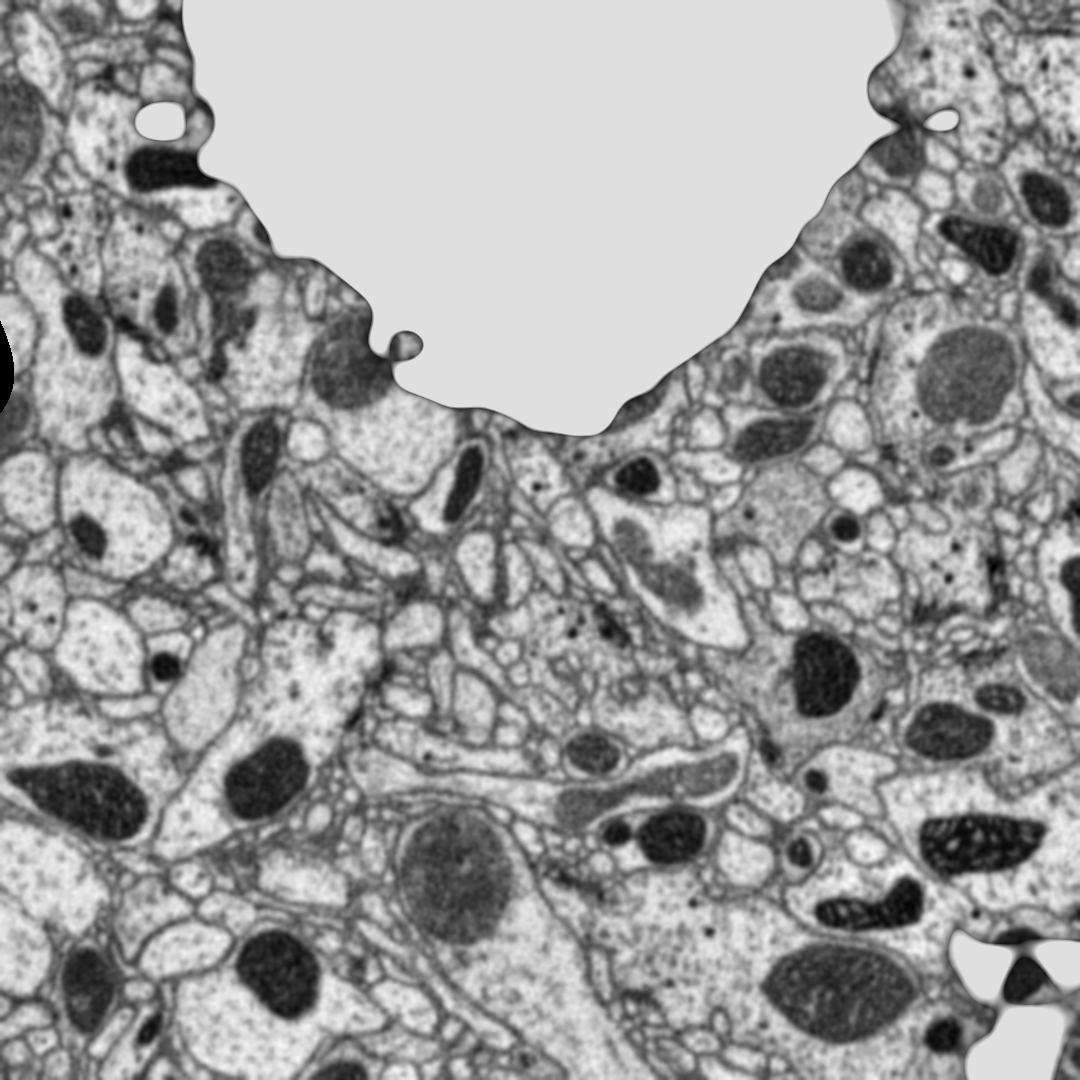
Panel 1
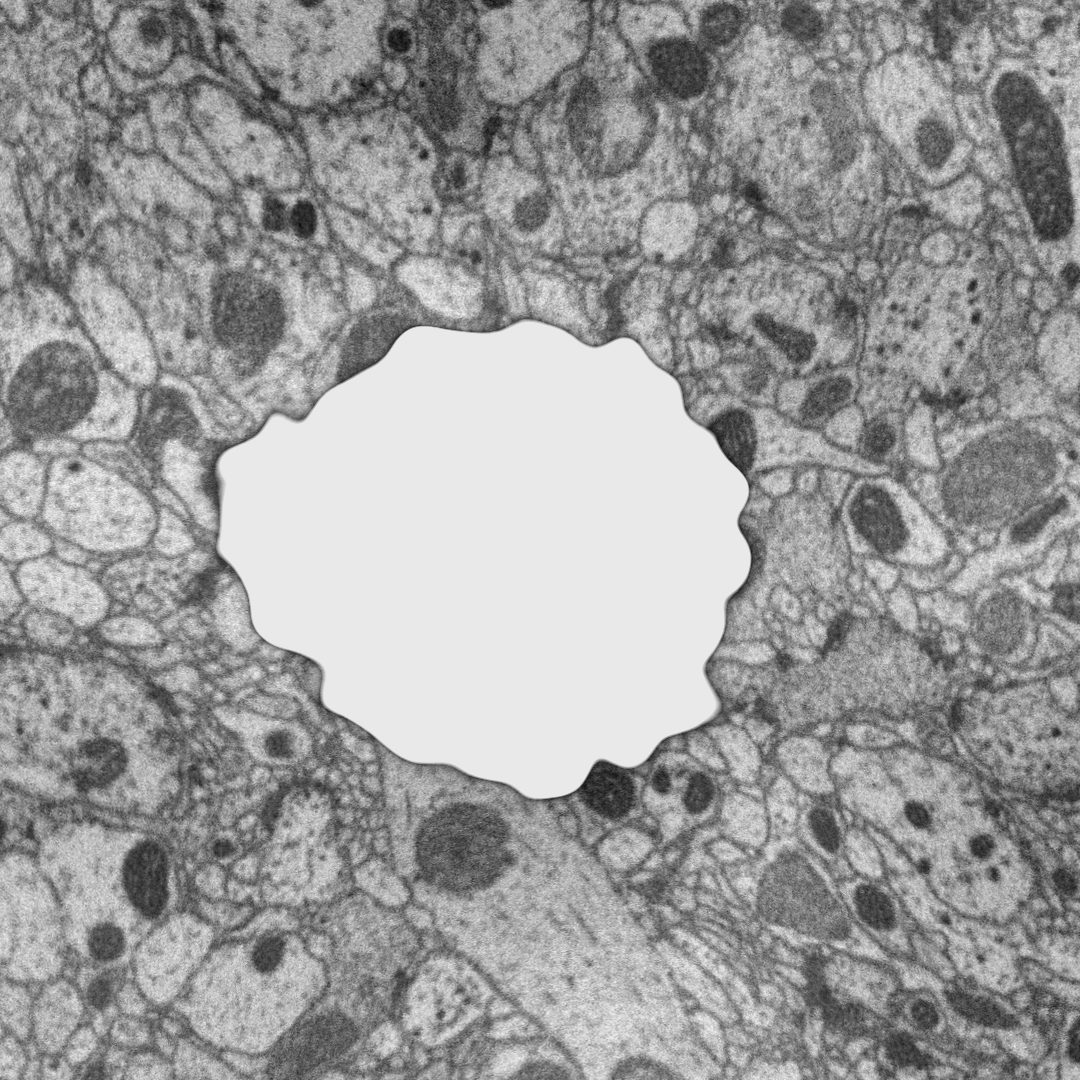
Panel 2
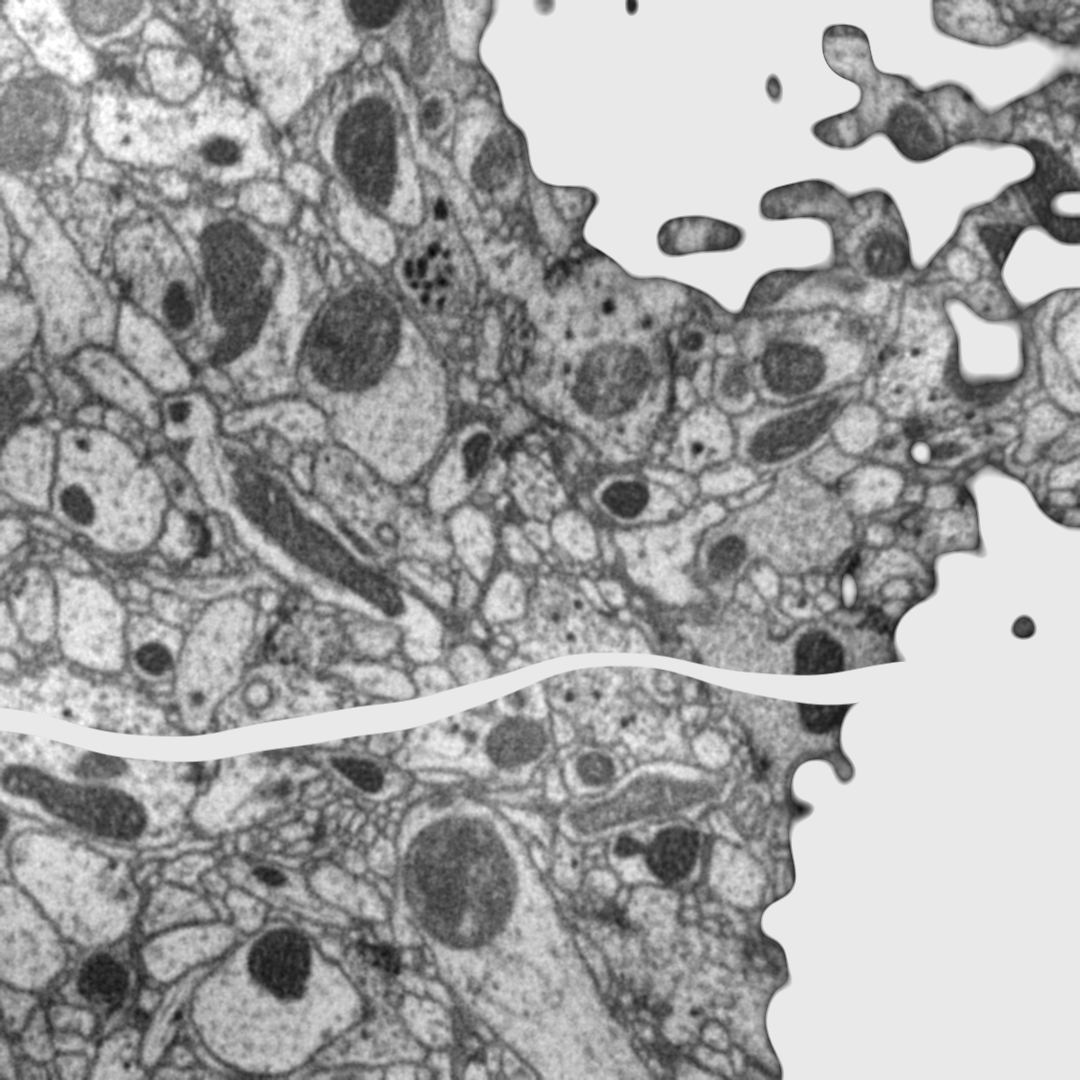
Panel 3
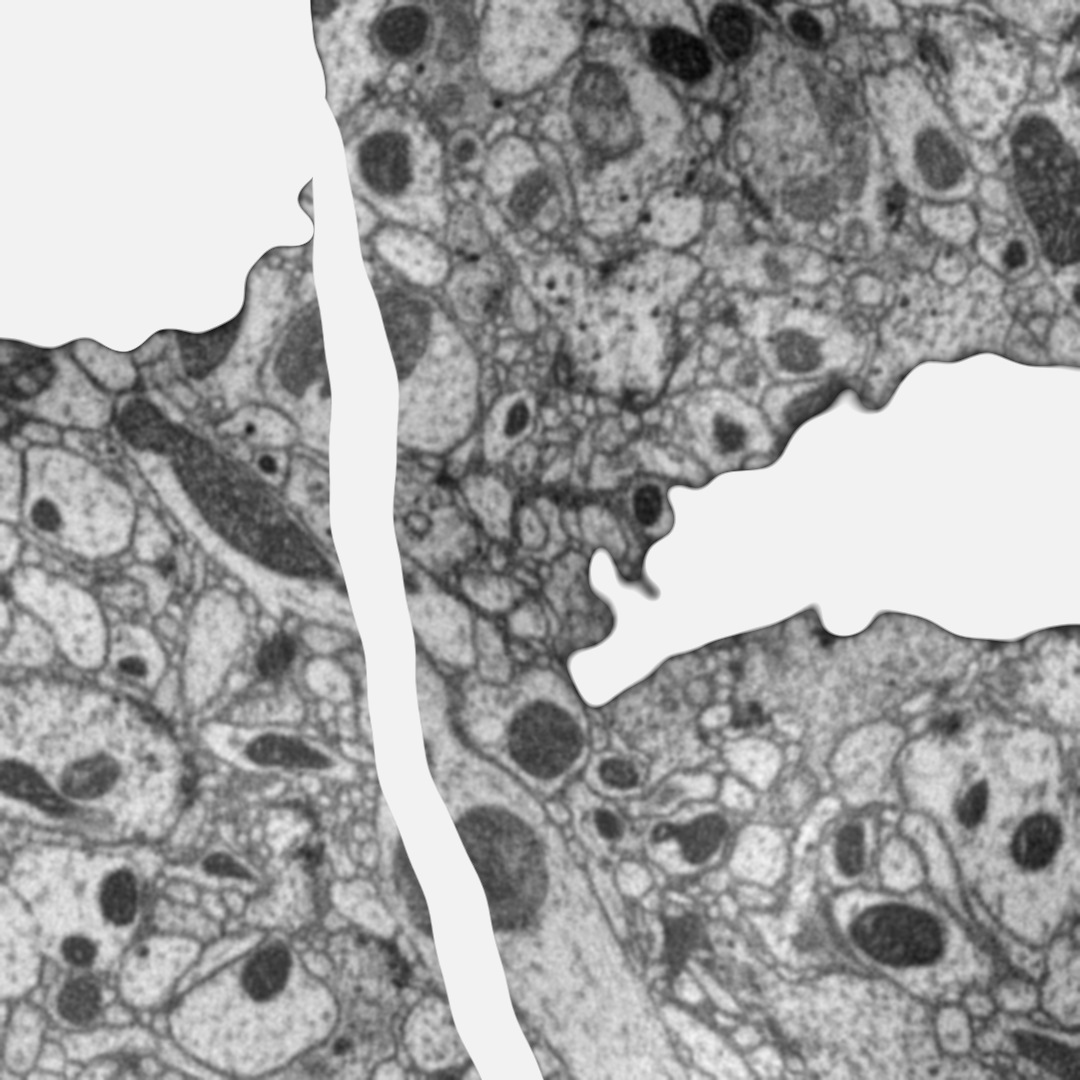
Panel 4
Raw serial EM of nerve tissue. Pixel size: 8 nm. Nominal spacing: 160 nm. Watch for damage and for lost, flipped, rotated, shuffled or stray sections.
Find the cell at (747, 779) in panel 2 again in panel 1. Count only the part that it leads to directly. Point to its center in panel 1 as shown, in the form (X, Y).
(711, 725)

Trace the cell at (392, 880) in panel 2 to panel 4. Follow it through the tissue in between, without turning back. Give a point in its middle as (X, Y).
(359, 900)

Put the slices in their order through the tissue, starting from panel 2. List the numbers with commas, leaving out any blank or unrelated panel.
2, 4, 3, 1

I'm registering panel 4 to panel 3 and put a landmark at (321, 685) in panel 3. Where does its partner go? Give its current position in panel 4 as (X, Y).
(303, 695)

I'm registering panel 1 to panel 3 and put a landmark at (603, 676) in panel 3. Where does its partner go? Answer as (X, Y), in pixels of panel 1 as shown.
(598, 661)

